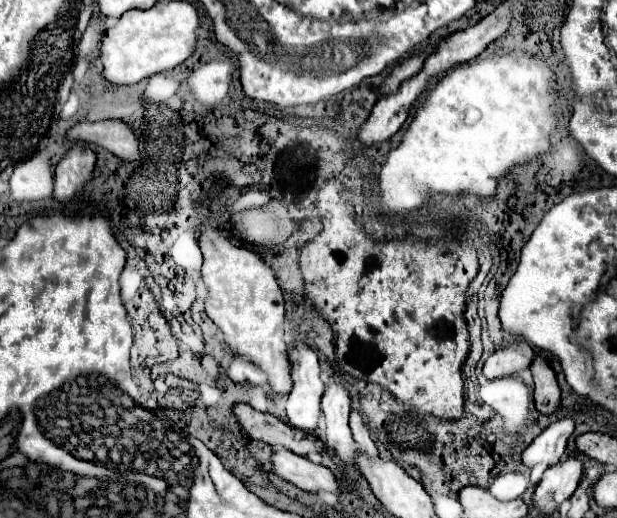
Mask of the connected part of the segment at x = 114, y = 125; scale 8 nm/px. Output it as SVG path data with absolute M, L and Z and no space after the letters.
M82 121L68 131L68 139L96 143L126 161L132 161L140 155L138 139L122 121Z

